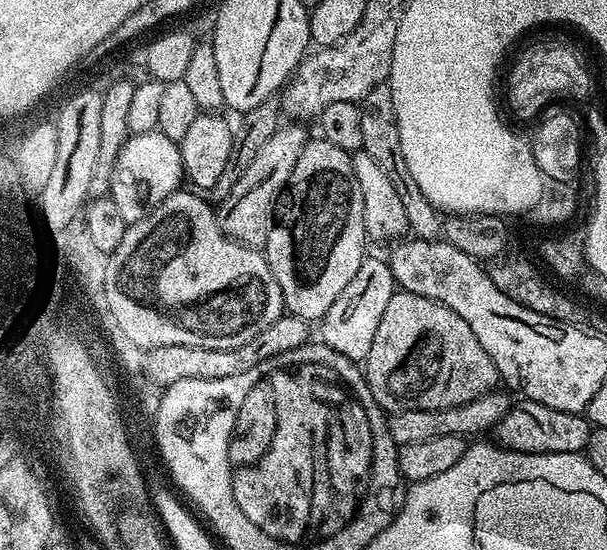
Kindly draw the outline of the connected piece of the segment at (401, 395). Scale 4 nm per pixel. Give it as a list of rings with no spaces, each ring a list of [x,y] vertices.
[[[397,290],[392,293],[378,330],[374,334],[374,343],[370,345],[370,354],[362,361],[364,377],[370,386],[370,394],[385,413],[405,412],[406,410],[442,410],[450,406],[462,406],[471,400],[477,400],[482,394],[497,387],[496,367],[482,350],[482,342],[474,338],[474,330],[446,306],[422,294]]]

